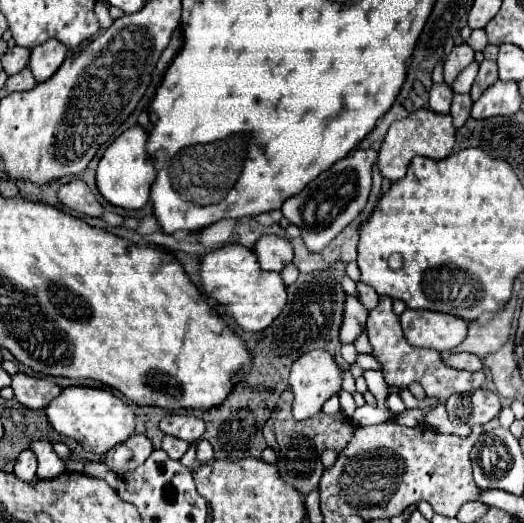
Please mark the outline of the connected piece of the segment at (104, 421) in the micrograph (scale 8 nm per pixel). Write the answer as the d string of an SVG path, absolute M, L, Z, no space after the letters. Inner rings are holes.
M66 387L60 397L56 397L48 407L48 421L52 421L52 427L66 435L76 439L84 451L104 455L114 445L124 443L128 437L134 435L136 427L136 413L130 405L126 405L120 397L112 395L106 389L94 389L94 387Z

